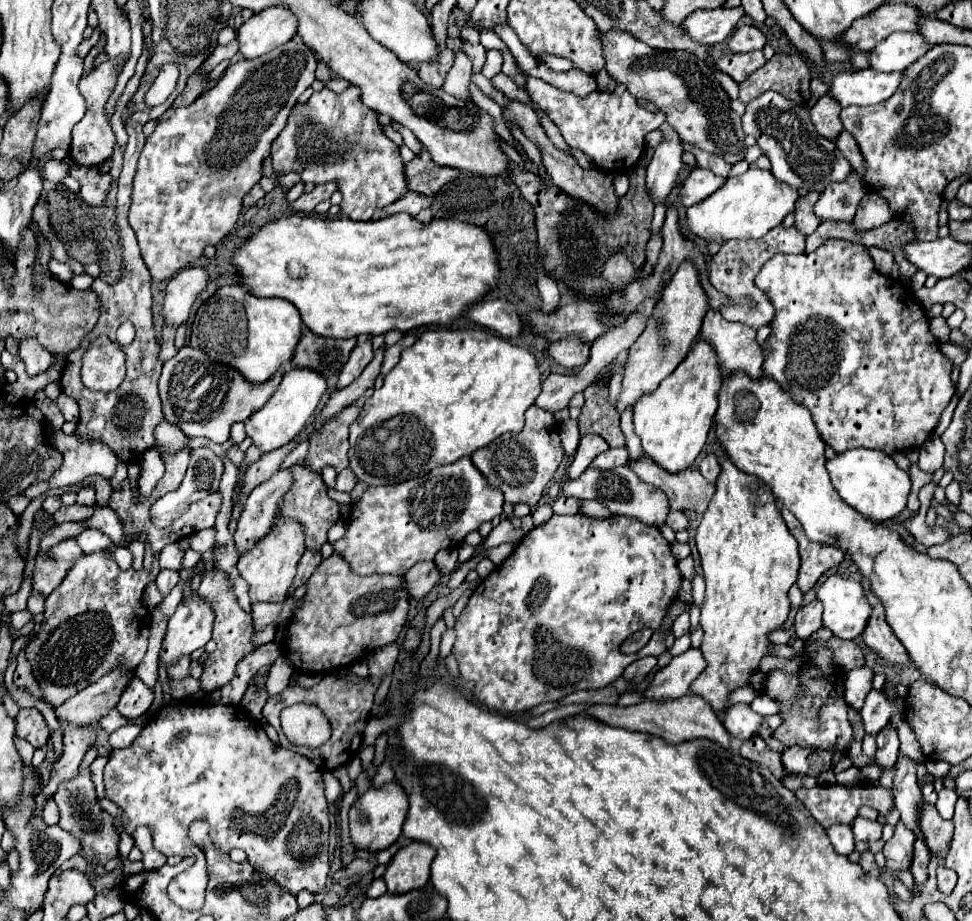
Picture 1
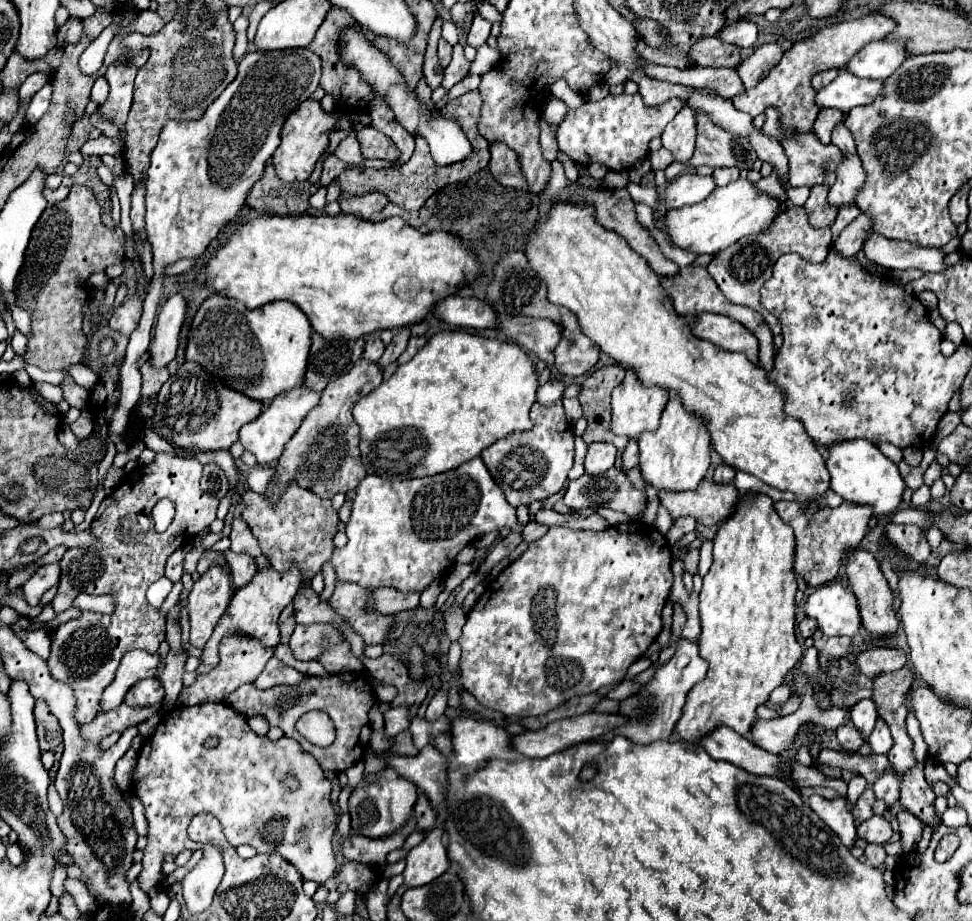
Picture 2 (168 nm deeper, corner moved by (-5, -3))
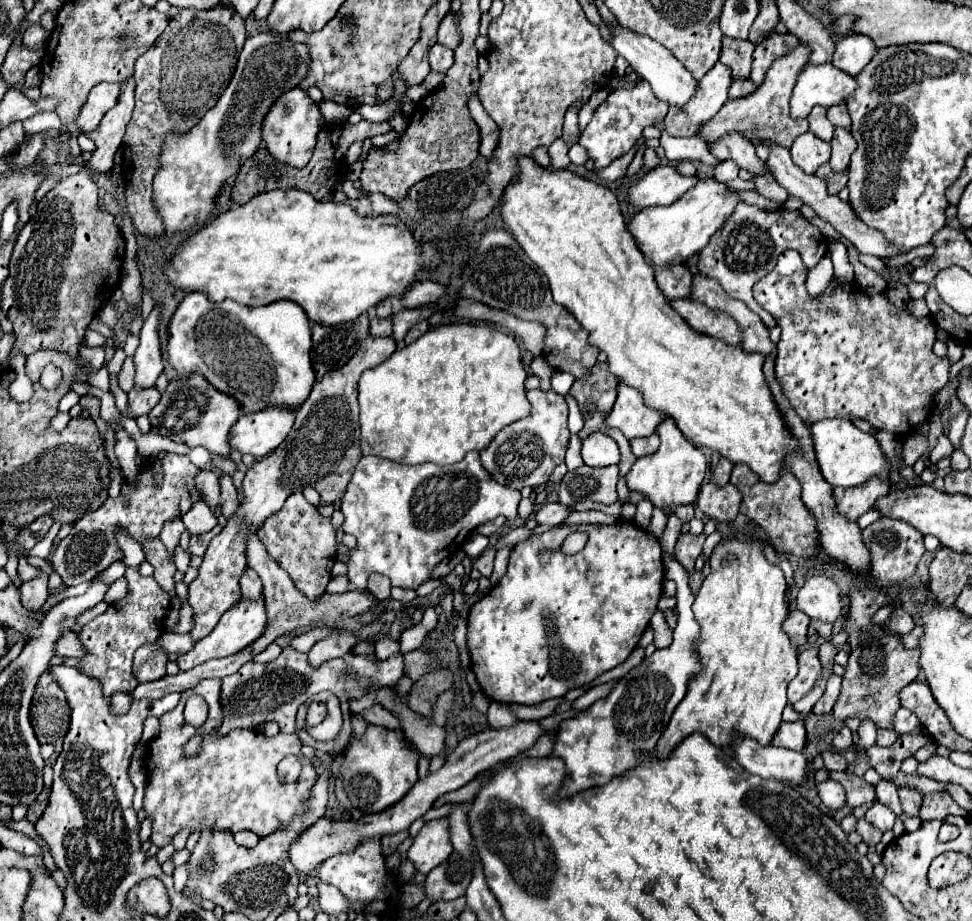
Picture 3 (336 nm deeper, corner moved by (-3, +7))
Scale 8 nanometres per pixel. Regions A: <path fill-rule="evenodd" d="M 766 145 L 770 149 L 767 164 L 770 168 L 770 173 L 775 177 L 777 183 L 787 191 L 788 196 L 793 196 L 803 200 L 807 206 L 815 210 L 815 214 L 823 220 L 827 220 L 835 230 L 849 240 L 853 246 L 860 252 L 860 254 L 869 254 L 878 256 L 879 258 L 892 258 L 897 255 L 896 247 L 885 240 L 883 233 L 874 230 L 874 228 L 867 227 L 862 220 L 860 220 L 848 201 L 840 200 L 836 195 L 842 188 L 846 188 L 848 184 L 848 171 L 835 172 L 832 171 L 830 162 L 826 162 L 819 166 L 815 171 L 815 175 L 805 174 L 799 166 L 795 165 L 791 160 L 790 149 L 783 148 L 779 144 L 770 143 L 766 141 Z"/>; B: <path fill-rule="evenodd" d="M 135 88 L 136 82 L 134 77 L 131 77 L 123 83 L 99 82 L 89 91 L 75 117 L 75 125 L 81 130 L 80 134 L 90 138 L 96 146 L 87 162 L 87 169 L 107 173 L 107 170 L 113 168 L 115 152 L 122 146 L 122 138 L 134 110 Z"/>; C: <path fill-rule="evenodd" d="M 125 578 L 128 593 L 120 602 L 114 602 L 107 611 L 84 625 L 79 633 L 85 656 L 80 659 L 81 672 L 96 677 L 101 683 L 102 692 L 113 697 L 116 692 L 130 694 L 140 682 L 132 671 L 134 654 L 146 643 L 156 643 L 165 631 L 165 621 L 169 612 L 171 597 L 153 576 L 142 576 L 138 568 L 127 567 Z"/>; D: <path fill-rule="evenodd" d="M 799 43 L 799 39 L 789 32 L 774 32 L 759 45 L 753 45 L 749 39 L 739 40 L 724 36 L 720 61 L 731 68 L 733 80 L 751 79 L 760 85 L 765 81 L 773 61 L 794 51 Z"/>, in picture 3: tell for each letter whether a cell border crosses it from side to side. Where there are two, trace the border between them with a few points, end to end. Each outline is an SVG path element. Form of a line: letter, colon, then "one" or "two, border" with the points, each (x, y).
A: two, border (813, 175), (822, 177), (826, 181), (827, 190), (835, 195)
B: two, border (121, 83), (115, 105), (102, 116), (96, 127), (91, 130), (81, 131)
C: one
D: two, border (756, 45), (751, 54), (750, 78)

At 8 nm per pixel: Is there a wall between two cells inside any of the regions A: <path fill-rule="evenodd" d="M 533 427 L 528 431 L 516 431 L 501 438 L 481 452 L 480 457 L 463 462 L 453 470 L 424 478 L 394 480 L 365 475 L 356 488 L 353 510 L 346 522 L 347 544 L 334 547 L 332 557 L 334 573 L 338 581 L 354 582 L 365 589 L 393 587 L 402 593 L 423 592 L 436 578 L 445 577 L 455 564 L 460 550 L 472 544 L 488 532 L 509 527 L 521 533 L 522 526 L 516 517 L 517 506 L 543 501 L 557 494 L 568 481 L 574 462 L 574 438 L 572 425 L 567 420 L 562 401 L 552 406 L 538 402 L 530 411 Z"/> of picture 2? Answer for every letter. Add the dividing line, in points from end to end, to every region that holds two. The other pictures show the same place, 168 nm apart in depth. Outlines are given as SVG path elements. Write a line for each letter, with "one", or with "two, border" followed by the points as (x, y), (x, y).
A: two, border (480, 456), (504, 498), (515, 507)

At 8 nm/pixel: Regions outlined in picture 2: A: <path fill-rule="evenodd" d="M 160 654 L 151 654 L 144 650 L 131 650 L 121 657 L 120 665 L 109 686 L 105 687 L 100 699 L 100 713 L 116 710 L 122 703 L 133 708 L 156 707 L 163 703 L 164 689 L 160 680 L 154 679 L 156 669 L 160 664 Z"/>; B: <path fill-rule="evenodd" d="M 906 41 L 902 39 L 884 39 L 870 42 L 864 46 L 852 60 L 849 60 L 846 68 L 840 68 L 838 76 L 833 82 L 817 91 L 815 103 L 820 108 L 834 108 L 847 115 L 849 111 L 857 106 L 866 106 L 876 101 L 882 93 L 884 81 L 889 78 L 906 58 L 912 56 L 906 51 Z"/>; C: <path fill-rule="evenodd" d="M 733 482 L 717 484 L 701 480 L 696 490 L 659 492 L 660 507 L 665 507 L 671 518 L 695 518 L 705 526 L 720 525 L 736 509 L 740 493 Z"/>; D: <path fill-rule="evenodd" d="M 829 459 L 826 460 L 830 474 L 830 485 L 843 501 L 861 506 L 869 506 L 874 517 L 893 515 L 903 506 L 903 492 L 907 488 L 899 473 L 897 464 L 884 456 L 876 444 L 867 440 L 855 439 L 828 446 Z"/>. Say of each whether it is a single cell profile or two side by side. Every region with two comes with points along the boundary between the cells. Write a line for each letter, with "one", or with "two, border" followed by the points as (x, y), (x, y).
A: two, border (153, 679), (144, 678), (137, 681), (124, 694), (124, 702)
B: two, border (846, 69), (861, 77), (882, 78), (884, 80)
C: one
D: one

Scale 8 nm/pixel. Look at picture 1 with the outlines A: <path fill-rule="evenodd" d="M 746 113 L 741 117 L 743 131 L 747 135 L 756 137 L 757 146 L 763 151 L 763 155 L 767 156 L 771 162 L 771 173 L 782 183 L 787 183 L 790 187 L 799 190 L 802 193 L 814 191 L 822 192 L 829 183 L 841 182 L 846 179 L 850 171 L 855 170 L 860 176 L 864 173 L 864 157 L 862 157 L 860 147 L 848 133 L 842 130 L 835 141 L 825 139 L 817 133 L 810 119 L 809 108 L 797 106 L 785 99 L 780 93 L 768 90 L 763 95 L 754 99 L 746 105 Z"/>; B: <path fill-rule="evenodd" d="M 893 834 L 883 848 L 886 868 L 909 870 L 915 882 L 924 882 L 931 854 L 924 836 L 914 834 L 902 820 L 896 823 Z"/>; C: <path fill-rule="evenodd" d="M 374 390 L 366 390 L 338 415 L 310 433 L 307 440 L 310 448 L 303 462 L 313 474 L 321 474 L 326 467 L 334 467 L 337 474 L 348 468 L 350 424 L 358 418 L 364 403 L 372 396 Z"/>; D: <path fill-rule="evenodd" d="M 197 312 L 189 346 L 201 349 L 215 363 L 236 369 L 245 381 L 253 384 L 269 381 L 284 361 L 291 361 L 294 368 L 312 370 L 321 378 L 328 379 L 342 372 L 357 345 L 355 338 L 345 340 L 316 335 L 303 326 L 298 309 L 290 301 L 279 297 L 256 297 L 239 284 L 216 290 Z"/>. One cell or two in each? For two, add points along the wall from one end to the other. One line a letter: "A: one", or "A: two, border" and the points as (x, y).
A: two, border (835, 141), (836, 148), (848, 161), (852, 170)
B: two, border (917, 836), (912, 847), (909, 869)
C: one
D: two, border (302, 325), (300, 327), (300, 337), (291, 360)

